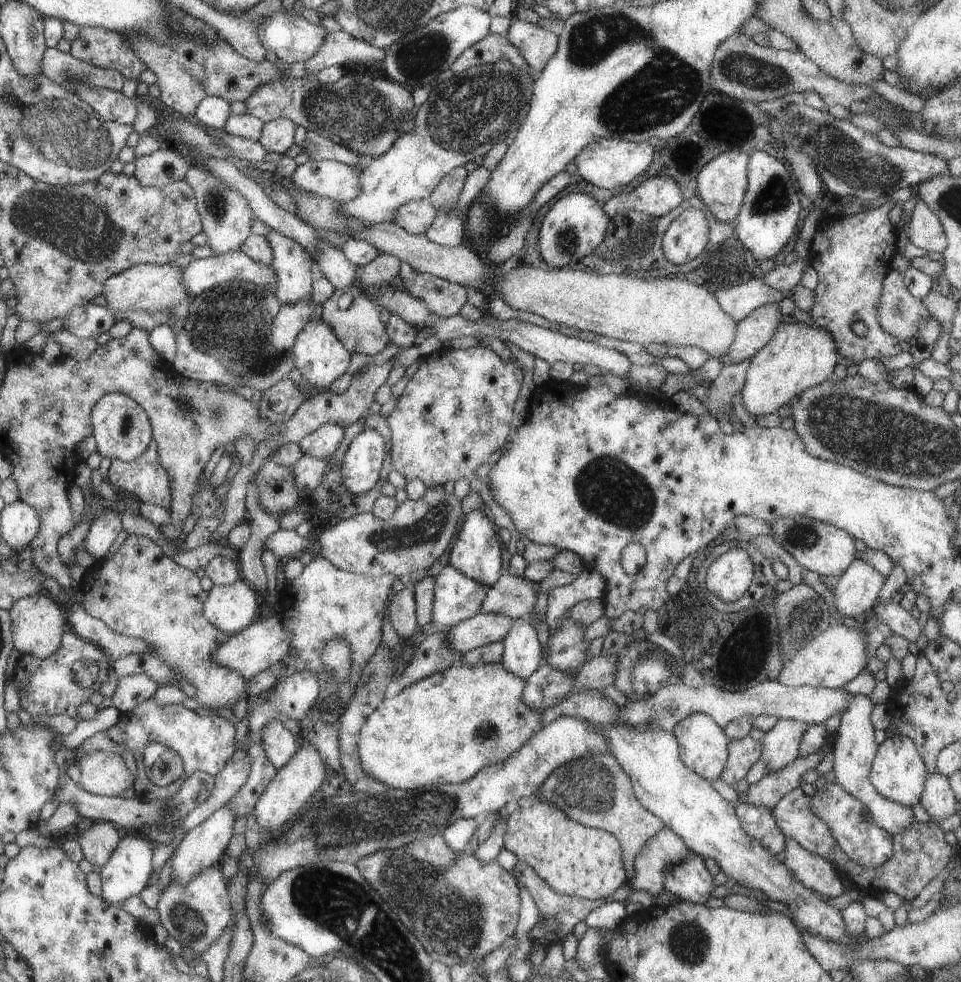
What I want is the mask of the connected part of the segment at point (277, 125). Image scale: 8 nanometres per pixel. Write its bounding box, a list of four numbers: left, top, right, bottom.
[259,117,297,154]

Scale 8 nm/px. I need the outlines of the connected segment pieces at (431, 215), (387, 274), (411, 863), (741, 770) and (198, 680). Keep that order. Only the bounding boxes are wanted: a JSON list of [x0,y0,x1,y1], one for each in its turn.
[[394,199,437,234],[356,253,402,289],[355,834,520,966],[721,734,763,785],[80,534,246,710]]

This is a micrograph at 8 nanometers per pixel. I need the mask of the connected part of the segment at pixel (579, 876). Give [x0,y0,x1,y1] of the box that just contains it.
[503,795,628,900]

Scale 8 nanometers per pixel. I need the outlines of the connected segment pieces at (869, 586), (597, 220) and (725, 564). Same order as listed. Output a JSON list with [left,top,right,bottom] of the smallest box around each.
[[834,558,886,618],[539,193,611,268],[706,545,754,600]]

